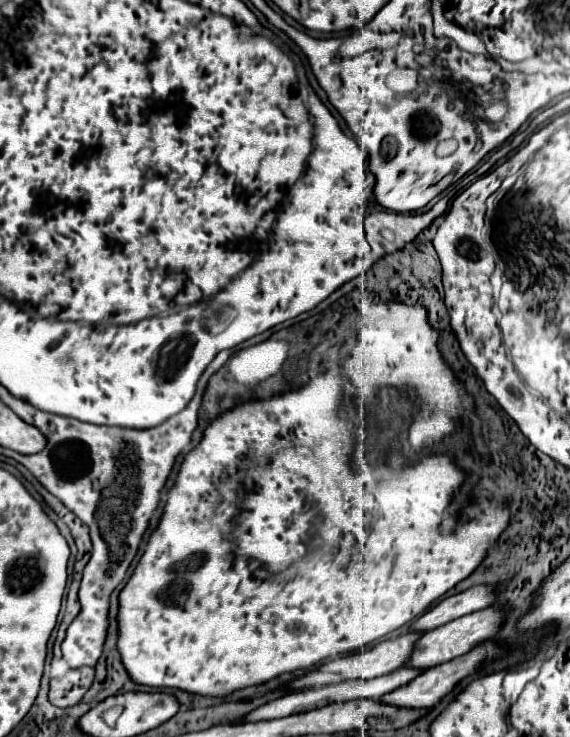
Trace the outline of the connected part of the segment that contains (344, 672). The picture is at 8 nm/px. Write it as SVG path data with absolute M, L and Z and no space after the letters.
M406 632L406 634L400 634L394 640L378 642L370 650L362 650L362 652L354 652L354 654L348 654L348 656L336 658L336 660L320 666L318 670L308 672L306 676L294 680L292 688L308 688L308 686L316 686L318 688L318 686L328 686L328 684L338 684L342 680L352 680L352 678L376 678L376 676L390 674L390 672L394 672L394 670L398 670L400 666L406 664L406 660L410 658L410 654L414 650L414 644L418 642L420 636L422 636L420 632Z

